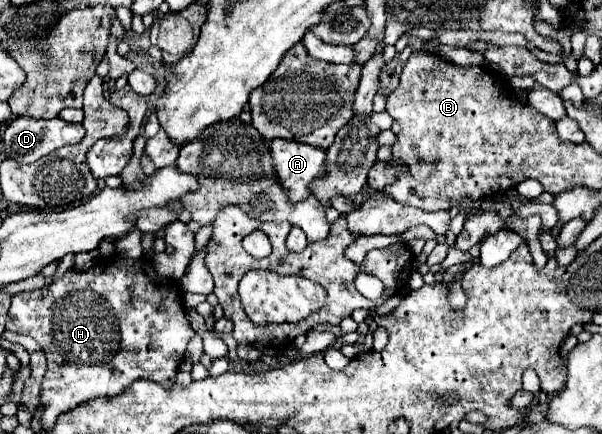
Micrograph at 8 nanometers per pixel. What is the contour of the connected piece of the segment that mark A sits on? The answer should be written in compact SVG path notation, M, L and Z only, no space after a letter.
M275 138L271 142L273 164L283 188L289 190L289 200L299 202L311 196L309 184L325 172L325 150L303 142Z

